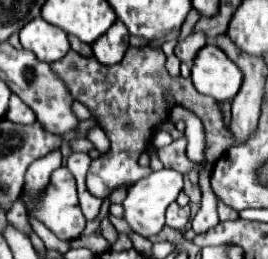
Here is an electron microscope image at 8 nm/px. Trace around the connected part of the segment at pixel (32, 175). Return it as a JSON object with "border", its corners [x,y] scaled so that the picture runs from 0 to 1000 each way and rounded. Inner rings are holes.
{"border":[[[224,579],[187,587],[179,602],[157,602],[142,618],[127,618],[127,633],[112,633],[112,649],[97,656],[97,734],[112,749],[142,749],[187,695],[187,672],[231,633],[231,602]]]}

